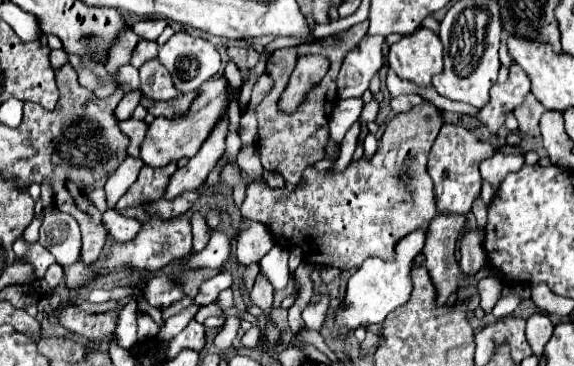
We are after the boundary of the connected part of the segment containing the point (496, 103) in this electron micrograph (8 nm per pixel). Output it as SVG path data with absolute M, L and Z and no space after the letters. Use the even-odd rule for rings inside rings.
M513 63L509 67L509 77L503 85L493 85L491 87L491 99L485 107L479 109L477 119L489 129L491 135L497 135L501 127L505 125L505 115L515 111L521 101L525 101L525 95L529 93L529 77L527 73Z

